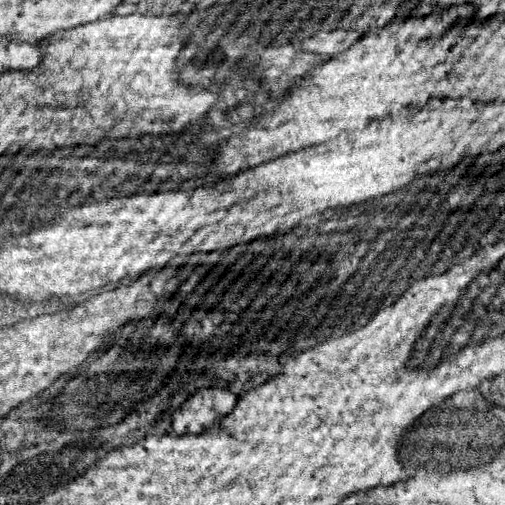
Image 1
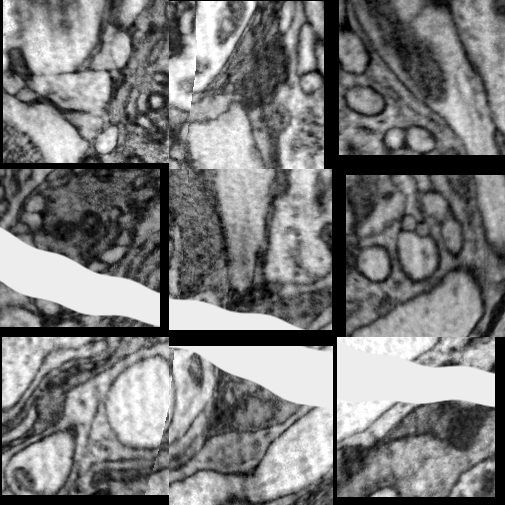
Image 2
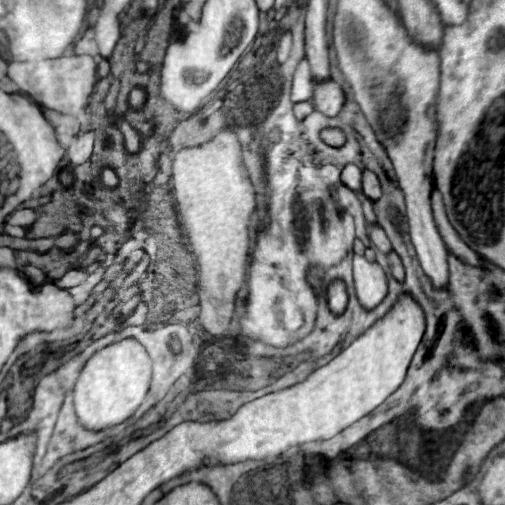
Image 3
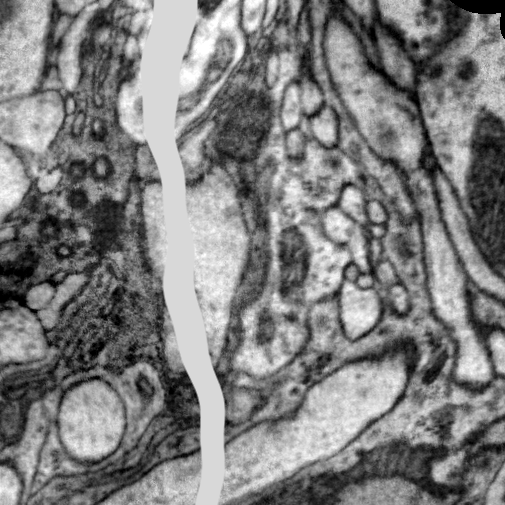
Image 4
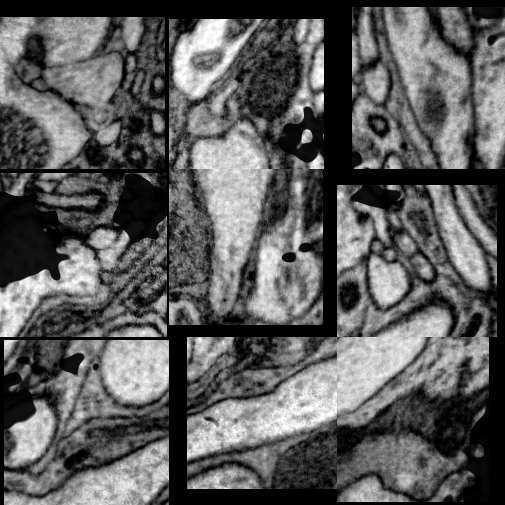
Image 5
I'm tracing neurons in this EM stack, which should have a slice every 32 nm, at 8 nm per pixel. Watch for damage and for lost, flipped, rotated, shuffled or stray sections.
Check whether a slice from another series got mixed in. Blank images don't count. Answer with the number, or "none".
1

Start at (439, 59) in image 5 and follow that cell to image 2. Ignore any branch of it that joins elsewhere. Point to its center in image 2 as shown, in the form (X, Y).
(416, 35)

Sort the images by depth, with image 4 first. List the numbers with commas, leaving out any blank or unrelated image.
4, 5, 3, 2

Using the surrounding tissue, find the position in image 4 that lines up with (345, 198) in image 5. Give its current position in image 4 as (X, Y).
(320, 231)

